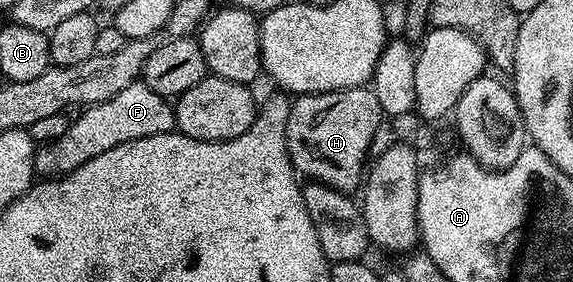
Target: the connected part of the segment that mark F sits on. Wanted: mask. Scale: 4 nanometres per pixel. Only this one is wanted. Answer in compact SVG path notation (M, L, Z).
M141 79L133 81L128 87L124 87L124 91L120 91L120 95L112 95L112 99L99 105L83 108L79 113L82 114L55 141L50 141L47 145L39 144L37 146L34 154L35 174L46 179L60 177L76 171L76 167L88 163L88 159L92 159L96 155L104 155L104 151L112 151L112 147L120 147L120 143L128 143L132 139L144 139L152 135L164 135L175 132L176 129L173 104L167 98L156 95L156 91L152 91L152 87L148 87L146 82Z

